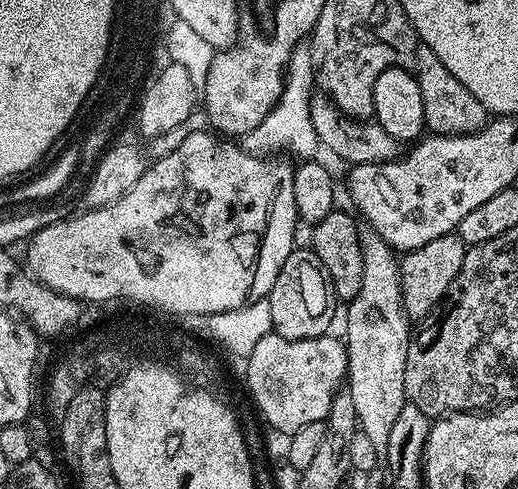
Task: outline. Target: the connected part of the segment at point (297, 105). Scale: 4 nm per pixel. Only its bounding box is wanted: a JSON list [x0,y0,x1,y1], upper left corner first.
[242,44,321,159]

